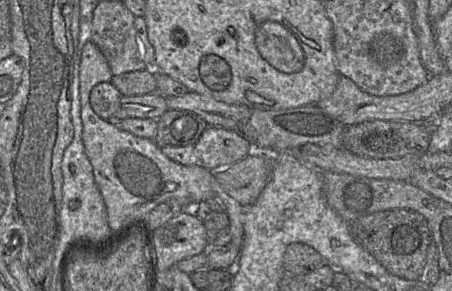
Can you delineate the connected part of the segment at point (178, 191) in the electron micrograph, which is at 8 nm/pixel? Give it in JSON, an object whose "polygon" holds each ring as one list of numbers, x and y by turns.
{"polygon":[[89,41,85,43,79,67,82,141,93,168,94,180,106,205,110,229,119,232,133,224,146,226,148,213,168,199,176,199,182,211,190,211,199,202,214,198,224,203,229,216,231,243,241,250,246,207,222,189,209,169,199,164,182,165,169,159,152,139,122,131,92,110,92,88,101,82,111,82,112,76,109,64,97,46]]}

